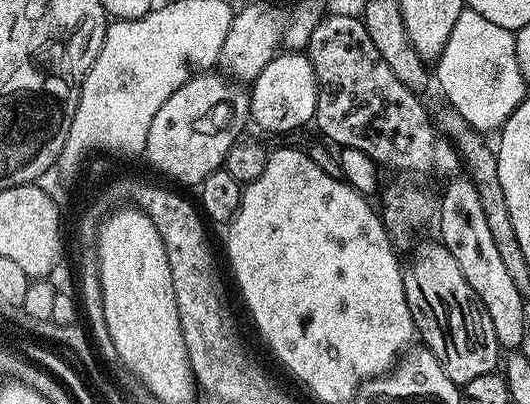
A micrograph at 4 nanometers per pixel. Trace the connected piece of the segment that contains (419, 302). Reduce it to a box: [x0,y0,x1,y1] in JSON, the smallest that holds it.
[403,246,501,386]

